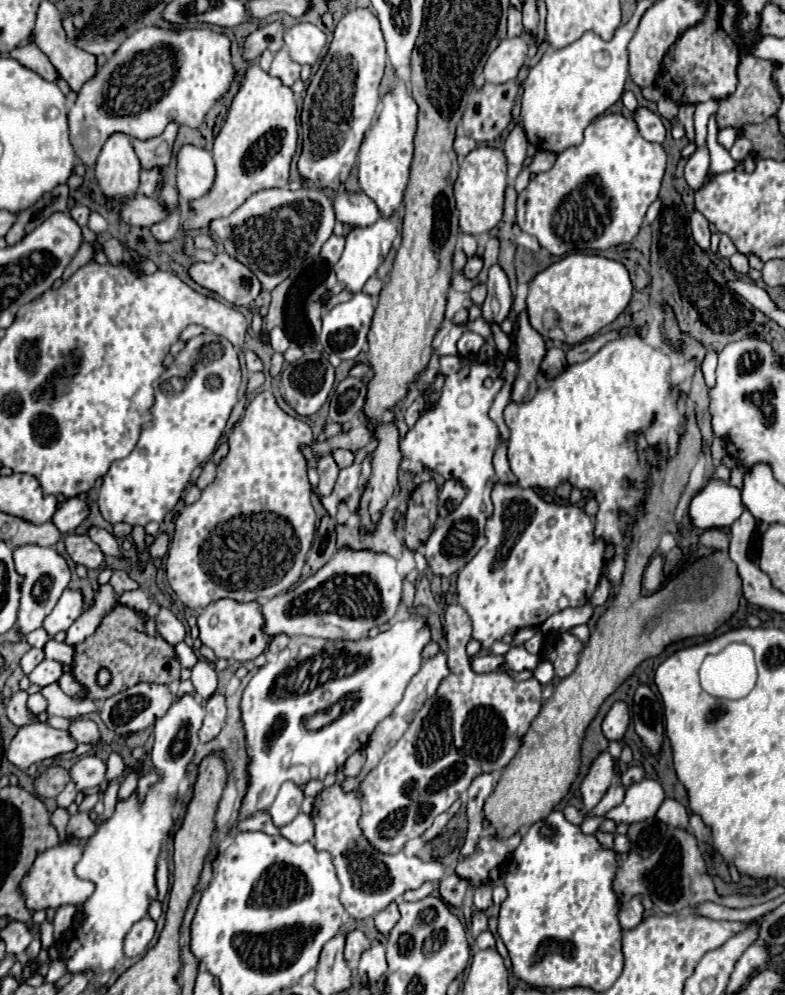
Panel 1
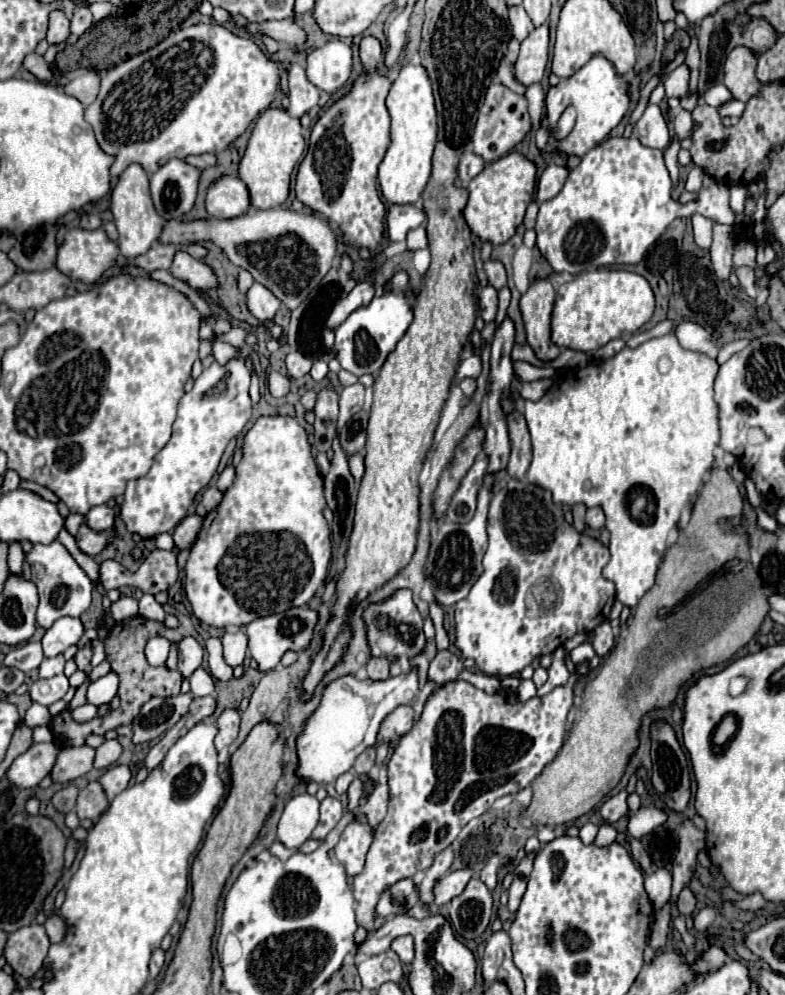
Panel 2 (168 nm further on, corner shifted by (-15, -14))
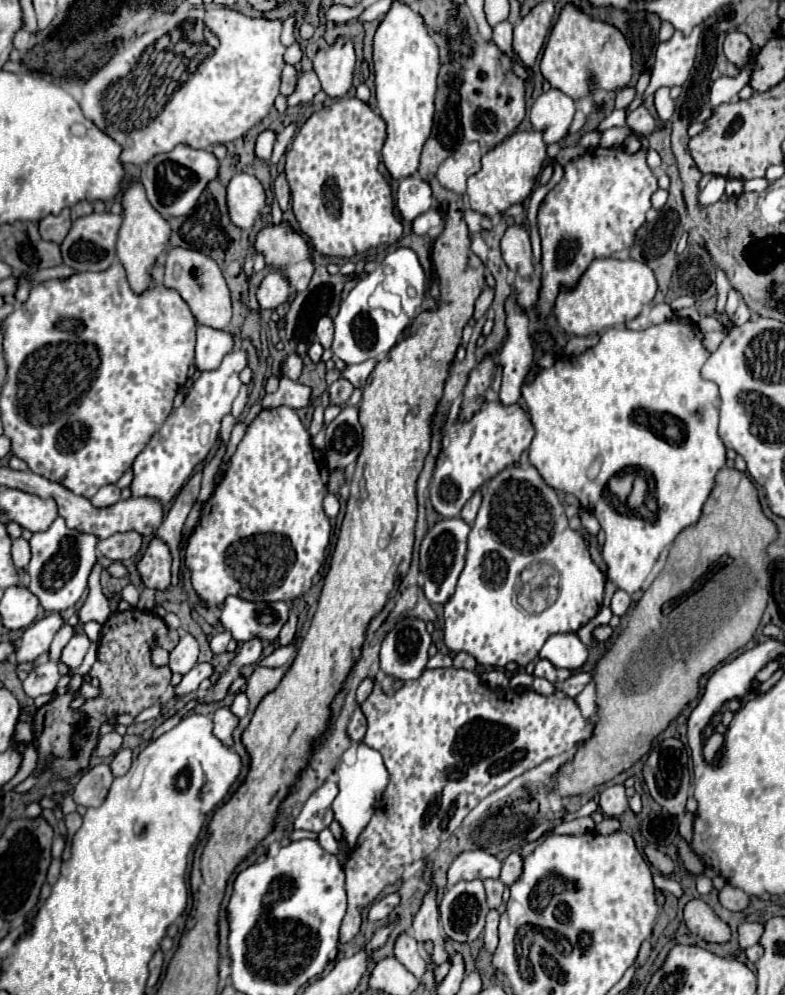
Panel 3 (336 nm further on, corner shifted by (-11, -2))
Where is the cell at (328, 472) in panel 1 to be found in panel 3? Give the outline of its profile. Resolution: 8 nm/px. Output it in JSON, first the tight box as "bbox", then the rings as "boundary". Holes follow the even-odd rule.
{"bbox":[341,359,377,387],"boundary":[[[367,359],[367,361],[359,363],[359,365],[347,367],[341,375],[343,375],[345,379],[351,379],[351,383],[353,383],[355,387],[363,387],[365,381],[367,381],[367,377],[369,377],[369,373],[371,373],[373,367],[375,367],[375,363],[377,363],[375,359]]]}

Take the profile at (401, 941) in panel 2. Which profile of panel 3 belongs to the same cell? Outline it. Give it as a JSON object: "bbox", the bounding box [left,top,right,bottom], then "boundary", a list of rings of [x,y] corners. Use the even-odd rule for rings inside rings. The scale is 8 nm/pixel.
{"bbox":[395,933,425,979],"boundary":[[[403,933],[397,943],[395,943],[395,957],[401,961],[401,965],[411,971],[417,979],[421,979],[425,975],[425,959],[421,957],[419,953],[419,945],[417,941],[413,939],[411,933]]]}

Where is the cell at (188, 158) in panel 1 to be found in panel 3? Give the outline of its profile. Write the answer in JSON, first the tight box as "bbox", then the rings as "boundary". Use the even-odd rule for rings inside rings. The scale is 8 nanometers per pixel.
{"bbox":[227,173,267,229],"boundary":[[[239,173],[231,179],[227,187],[227,207],[231,221],[237,227],[251,229],[265,205],[267,205],[265,189],[257,177]]]}

